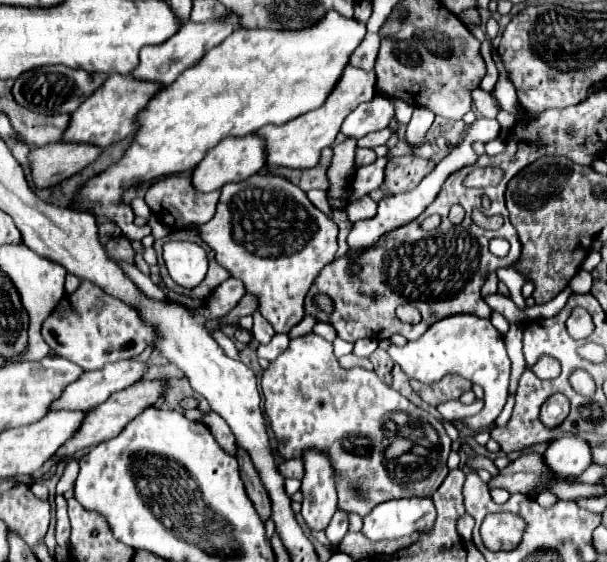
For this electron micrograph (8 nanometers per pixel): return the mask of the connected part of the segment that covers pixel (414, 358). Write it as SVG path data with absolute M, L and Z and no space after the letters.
M454 314L430 326L422 338L406 342L404 346L392 344L386 352L396 364L400 364L408 378L420 380L422 384L434 384L446 374L458 374L482 386L484 408L476 416L462 418L462 424L472 432L492 424L504 408L510 382L510 358L506 354L502 334L490 324L488 318L478 318L474 314Z

